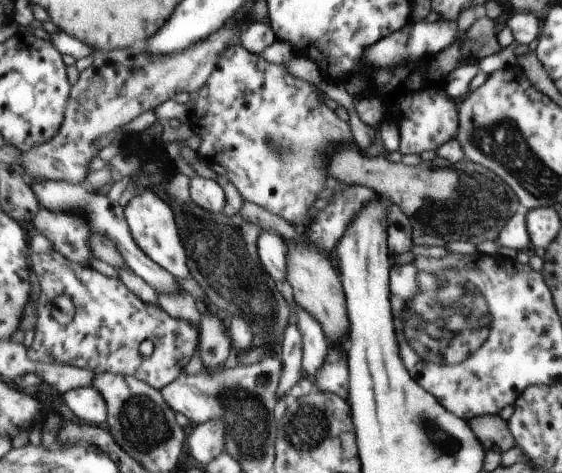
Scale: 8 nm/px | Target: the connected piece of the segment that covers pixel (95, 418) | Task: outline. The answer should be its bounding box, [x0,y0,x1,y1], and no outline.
[65,386,108,425]

